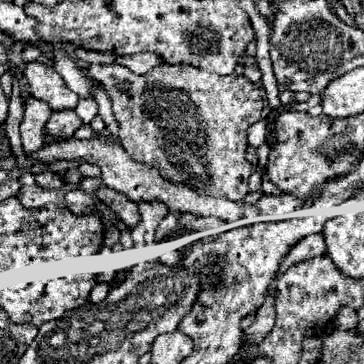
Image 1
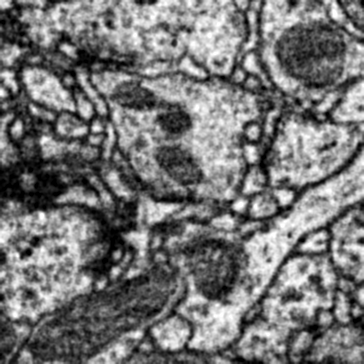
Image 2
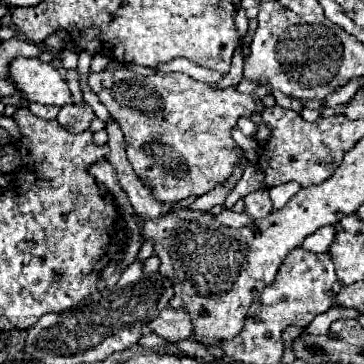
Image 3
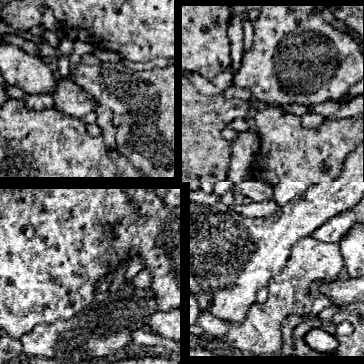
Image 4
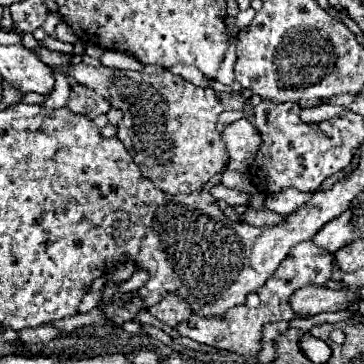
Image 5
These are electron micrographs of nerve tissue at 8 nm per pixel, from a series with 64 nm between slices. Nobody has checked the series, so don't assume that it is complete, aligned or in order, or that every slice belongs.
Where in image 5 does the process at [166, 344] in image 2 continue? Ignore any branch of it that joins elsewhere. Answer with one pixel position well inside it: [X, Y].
[172, 310]

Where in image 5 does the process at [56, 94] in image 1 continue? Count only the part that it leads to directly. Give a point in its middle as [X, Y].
[22, 69]

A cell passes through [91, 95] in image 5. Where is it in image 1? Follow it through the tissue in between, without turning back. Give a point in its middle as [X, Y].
[64, 123]

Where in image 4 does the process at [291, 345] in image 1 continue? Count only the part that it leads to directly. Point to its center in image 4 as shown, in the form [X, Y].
[311, 260]

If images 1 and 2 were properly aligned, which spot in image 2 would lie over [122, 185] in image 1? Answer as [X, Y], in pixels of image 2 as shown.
[123, 193]

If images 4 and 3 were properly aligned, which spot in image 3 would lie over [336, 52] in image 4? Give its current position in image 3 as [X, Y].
[337, 46]

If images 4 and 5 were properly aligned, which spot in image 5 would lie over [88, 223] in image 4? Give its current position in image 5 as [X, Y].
[90, 216]

